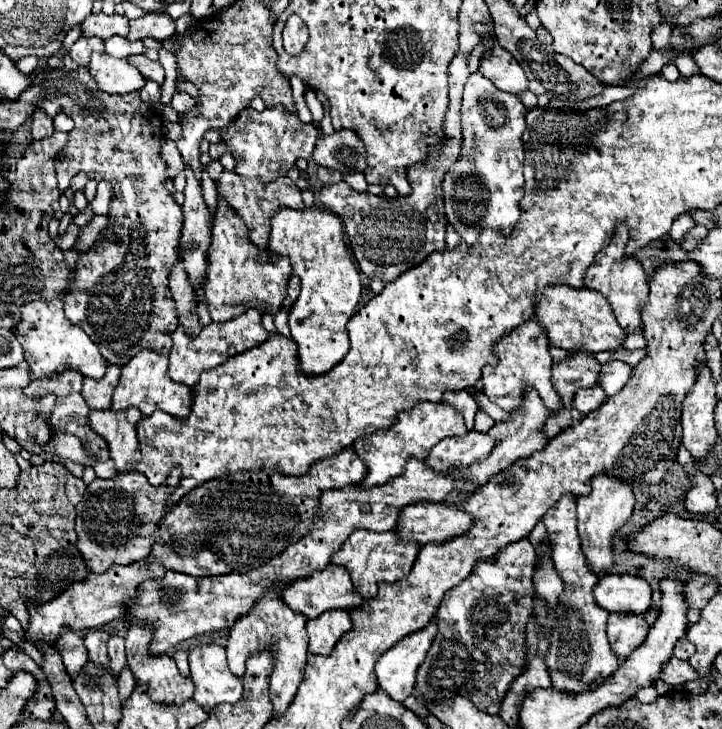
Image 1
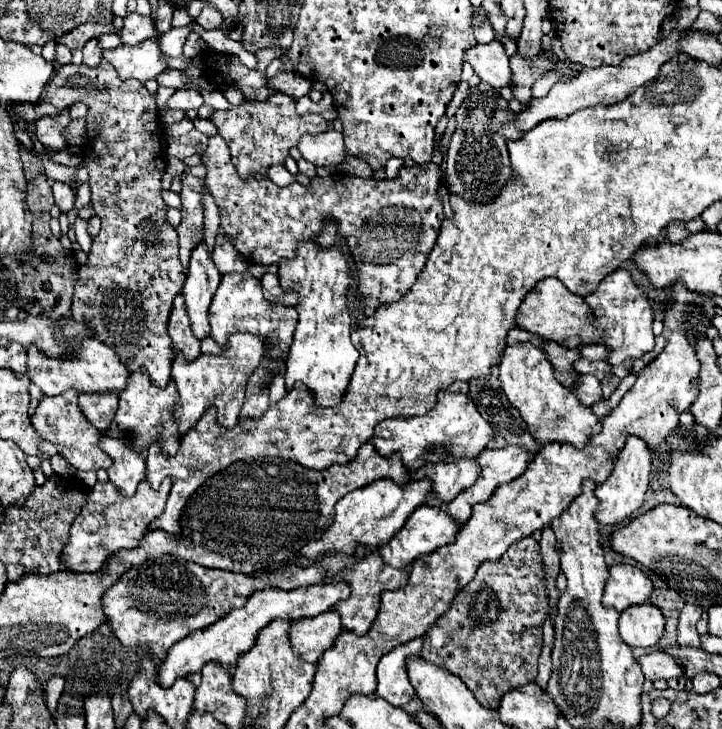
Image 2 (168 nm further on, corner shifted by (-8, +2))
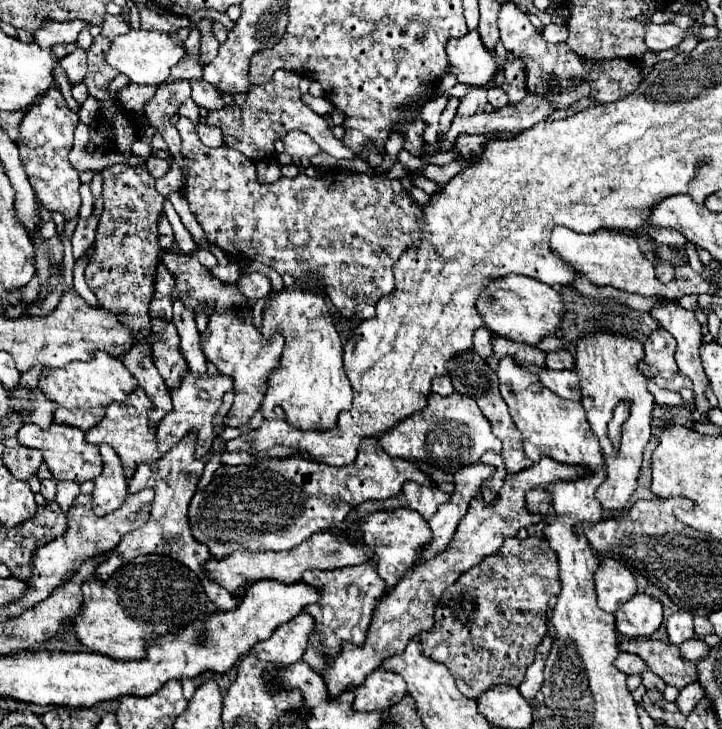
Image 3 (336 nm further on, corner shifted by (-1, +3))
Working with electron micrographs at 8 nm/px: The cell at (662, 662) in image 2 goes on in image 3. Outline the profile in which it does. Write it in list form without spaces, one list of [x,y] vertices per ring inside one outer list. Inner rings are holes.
[[[619,653],[613,665],[615,665],[621,673],[625,673],[625,675],[641,673],[641,671],[647,669],[647,665],[645,665],[643,659],[639,659],[637,655],[629,655],[629,653]]]

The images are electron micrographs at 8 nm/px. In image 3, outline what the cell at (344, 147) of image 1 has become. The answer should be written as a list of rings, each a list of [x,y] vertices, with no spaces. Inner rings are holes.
[[[289,131],[289,135],[283,137],[283,145],[291,157],[299,157],[299,159],[315,157],[321,151],[319,145],[307,133],[301,133],[301,131]]]

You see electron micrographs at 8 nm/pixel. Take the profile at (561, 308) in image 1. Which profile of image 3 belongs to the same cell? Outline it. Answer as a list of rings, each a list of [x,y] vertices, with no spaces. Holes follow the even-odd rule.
[[[507,275],[493,281],[485,293],[477,297],[475,309],[481,313],[489,331],[501,337],[509,337],[511,341],[523,341],[527,345],[537,345],[545,335],[555,333],[563,321],[561,293],[547,283],[523,275]]]

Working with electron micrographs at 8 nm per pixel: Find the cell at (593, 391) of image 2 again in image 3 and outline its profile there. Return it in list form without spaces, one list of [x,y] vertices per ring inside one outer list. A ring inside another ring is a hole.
[[[547,369],[545,373],[539,373],[537,377],[549,391],[553,391],[559,397],[571,399],[571,401],[581,399],[581,385],[579,385],[579,377],[575,371],[551,371],[551,369]]]

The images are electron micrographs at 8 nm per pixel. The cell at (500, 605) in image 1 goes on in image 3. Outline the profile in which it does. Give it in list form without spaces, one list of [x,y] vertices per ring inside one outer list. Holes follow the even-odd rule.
[[[509,537],[503,541],[501,549],[485,557],[477,567],[463,573],[439,599],[435,609],[435,625],[431,631],[419,635],[421,645],[433,645],[431,657],[447,665],[449,673],[457,681],[457,689],[469,697],[477,699],[493,685],[519,687],[525,677],[527,667],[535,659],[535,649],[547,633],[547,603],[549,593],[557,595],[561,591],[561,581],[557,573],[557,555],[549,549],[547,539]]]

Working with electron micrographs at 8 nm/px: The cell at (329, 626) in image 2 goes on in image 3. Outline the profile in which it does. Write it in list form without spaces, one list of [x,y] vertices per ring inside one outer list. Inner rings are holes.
[[[301,613],[291,621],[279,625],[269,639],[253,645],[253,651],[261,661],[293,665],[301,661],[307,647],[307,637],[313,627],[313,617],[309,613]]]

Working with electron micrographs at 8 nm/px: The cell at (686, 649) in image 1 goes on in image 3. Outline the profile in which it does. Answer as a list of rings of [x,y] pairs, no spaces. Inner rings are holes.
[[[677,611],[667,619],[665,627],[667,627],[669,643],[681,645],[683,641],[693,637],[693,615],[685,613],[685,611]]]

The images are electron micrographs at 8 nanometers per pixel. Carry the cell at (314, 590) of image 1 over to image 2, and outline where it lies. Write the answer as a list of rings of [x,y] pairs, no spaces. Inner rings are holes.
[[[346,582],[338,584],[314,584],[314,586],[302,586],[296,590],[276,590],[276,588],[264,588],[260,592],[254,592],[246,606],[240,610],[232,610],[232,614],[226,614],[216,624],[208,626],[208,630],[196,630],[196,634],[188,634],[182,642],[176,642],[172,650],[168,650],[166,660],[158,668],[158,684],[168,688],[174,684],[176,678],[188,676],[192,672],[198,672],[204,662],[220,662],[236,666],[238,654],[252,648],[252,642],[256,640],[256,634],[272,620],[276,618],[288,618],[288,620],[300,620],[300,618],[312,618],[320,612],[328,612],[336,602],[348,598],[350,590]]]

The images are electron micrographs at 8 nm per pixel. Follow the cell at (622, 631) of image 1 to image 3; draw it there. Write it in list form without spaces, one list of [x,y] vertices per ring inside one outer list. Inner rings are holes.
[[[637,593],[615,611],[615,625],[621,637],[649,637],[663,621],[663,607],[657,599]]]

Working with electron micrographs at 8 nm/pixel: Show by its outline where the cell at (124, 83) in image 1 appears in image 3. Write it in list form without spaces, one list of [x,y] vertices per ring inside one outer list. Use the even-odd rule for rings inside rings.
[[[131,29],[129,33],[115,37],[111,49],[107,53],[107,63],[115,67],[119,73],[127,75],[133,83],[139,85],[163,85],[169,79],[169,71],[185,57],[185,45],[175,41],[167,33],[159,31],[145,31],[145,29]]]

